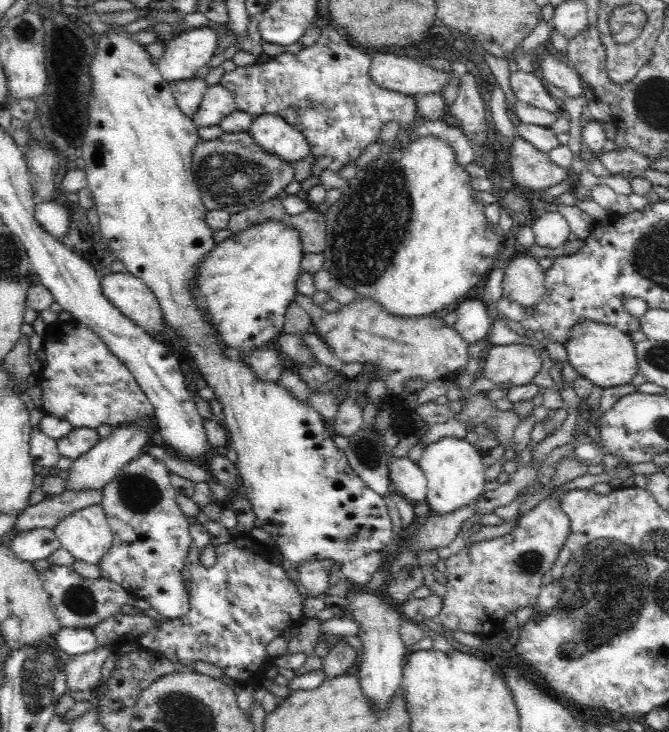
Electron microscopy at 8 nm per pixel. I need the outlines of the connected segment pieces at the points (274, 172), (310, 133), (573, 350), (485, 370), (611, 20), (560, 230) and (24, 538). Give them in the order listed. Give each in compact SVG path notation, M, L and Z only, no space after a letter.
M249 131L222 132L212 140L198 138L192 150L191 169L209 211L236 214L273 199L294 180L296 162L282 160L256 144Z
M326 27L321 30L317 43L304 47L296 55L278 54L251 65L238 66L232 72L225 73L218 81L234 95L238 110L254 116L278 114L285 118L290 126L302 132L315 160L311 166L311 176L320 175L324 168L338 173L342 167L355 162L368 144L376 142L378 132L385 122L394 120L398 122L399 128L406 130L414 124L416 118L416 103L411 95L396 93L376 85L369 74L372 58L360 49L354 48L347 37L342 37L336 29Z
M581 321L574 326L570 338L565 342L569 364L593 385L603 389L631 384L639 372L635 343L630 334L610 325Z
M494 345L482 362L480 374L496 384L515 387L532 383L540 367L541 360L532 346Z
M634 2L615 7L607 17L607 24L616 44L622 45L637 39L647 22L644 10Z
M548 208L535 218L531 226L535 236L535 245L544 248L562 246L571 232L568 221L557 208Z
M35 529L12 535L11 551L20 560L34 562L47 559L61 547L61 542L52 529Z

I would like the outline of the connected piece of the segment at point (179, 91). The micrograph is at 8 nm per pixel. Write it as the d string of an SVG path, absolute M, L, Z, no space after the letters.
M195 76L186 80L169 82L176 105L188 118L193 120L193 116L198 112L208 84L209 82L203 78Z

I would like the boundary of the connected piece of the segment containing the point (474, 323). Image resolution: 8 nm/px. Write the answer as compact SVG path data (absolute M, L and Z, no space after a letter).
M474 298L466 299L456 305L456 310L456 331L470 345L480 341L491 331L493 316L484 302Z

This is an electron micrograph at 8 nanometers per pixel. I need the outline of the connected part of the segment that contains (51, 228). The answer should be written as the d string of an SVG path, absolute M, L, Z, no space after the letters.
M55 200L38 201L34 207L34 219L48 234L59 240L70 228L68 206L58 204Z

